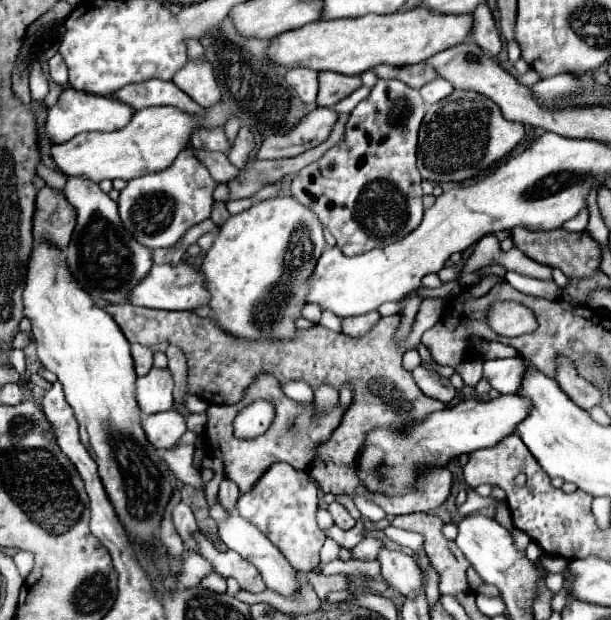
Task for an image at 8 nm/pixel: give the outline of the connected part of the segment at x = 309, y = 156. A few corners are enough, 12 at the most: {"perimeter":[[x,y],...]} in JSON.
{"perimeter":[[341,114],[323,144],[295,158],[247,162],[229,184],[231,198],[251,198],[263,186],[297,174],[343,138]]}

